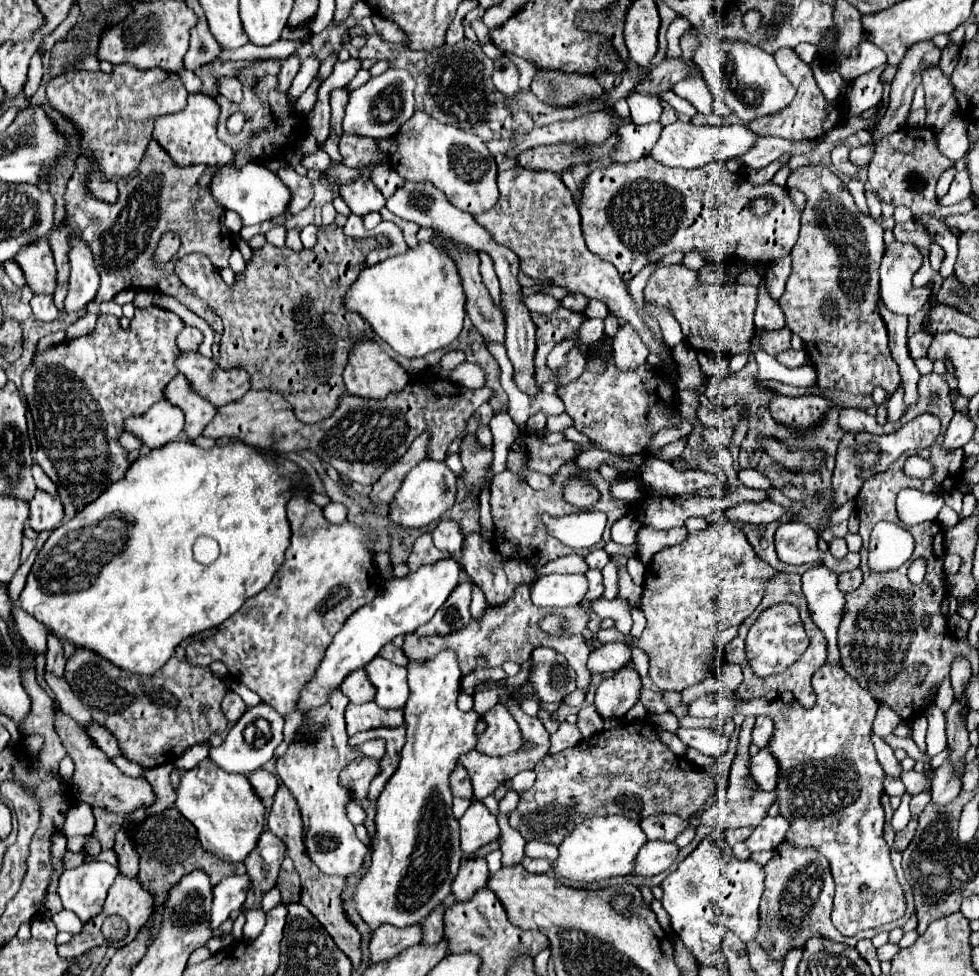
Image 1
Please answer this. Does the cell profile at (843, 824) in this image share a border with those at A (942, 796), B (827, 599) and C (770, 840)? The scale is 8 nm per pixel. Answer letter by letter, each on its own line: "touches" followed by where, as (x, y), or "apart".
A: apart
B: touches (831, 665)
C: touches (788, 826)

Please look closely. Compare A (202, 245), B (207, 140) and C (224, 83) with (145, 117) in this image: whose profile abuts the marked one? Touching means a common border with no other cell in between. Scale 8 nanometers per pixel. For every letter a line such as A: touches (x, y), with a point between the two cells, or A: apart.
A: touches (114, 179)
B: touches (168, 114)
C: apart

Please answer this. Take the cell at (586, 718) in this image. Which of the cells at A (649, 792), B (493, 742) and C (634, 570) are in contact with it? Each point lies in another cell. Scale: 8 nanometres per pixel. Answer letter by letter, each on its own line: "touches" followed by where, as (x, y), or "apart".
A: touches (592, 734)
B: apart
C: apart

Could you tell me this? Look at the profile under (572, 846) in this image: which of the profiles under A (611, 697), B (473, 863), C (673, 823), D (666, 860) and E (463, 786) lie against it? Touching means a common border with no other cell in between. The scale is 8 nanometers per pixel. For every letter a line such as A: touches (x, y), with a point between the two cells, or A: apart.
A: apart
B: apart
C: touches (643, 831)
D: touches (637, 855)
E: apart

